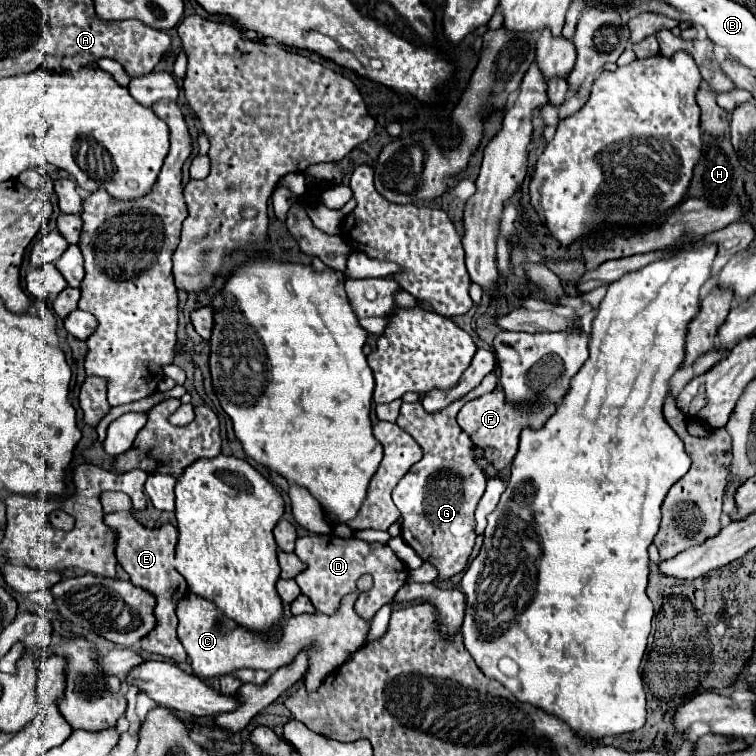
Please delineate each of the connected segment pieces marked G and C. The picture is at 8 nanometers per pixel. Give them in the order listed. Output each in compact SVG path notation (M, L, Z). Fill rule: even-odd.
M488 373L478 387L474 387L470 393L444 407L442 411L426 413L420 401L402 403L400 415L396 419L396 425L418 441L418 445L424 451L424 457L394 487L392 501L404 519L402 521L404 541L410 547L414 547L414 551L424 561L436 565L436 569L440 571L438 581L448 579L466 567L476 539L474 511L480 497L484 495L488 481L486 469L476 463L474 455L476 445L468 437L468 433L464 433L456 423L456 413L466 401L494 391L496 385L498 385L496 373Z
M370 575L362 576L358 581L358 591L348 593L342 597L340 607L334 615L298 615L290 617L282 625L282 635L278 637L274 629L268 633L256 633L256 631L244 631L242 625L228 619L224 613L218 611L218 607L196 595L188 593L176 603L176 615L178 615L178 637L186 649L186 653L192 659L192 669L198 677L210 679L210 677L222 677L226 673L234 673L242 667L248 669L264 669L264 671L276 671L280 667L290 665L300 651L306 651L308 655L308 671L304 675L304 685L308 691L314 691L326 675L330 675L334 669L344 665L350 655L354 655L364 643L366 635L370 631L370 621L362 619L354 611L354 601L359 593L368 591L373 586Z

